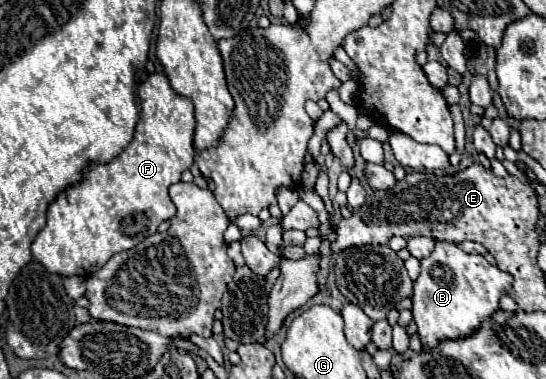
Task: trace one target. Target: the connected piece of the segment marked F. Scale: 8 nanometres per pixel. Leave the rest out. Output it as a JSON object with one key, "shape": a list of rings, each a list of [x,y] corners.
{"shape":[[[152,73],[139,87],[140,121],[128,147],[106,165],[90,165],[84,179],[78,185],[64,189],[48,207],[48,221],[30,245],[32,257],[46,267],[48,273],[60,277],[70,275],[92,275],[98,271],[116,251],[136,247],[144,237],[156,233],[158,225],[176,215],[176,207],[168,197],[168,187],[180,181],[182,171],[192,167],[194,161],[194,105],[190,99],[180,97],[172,91],[164,73]]]}

